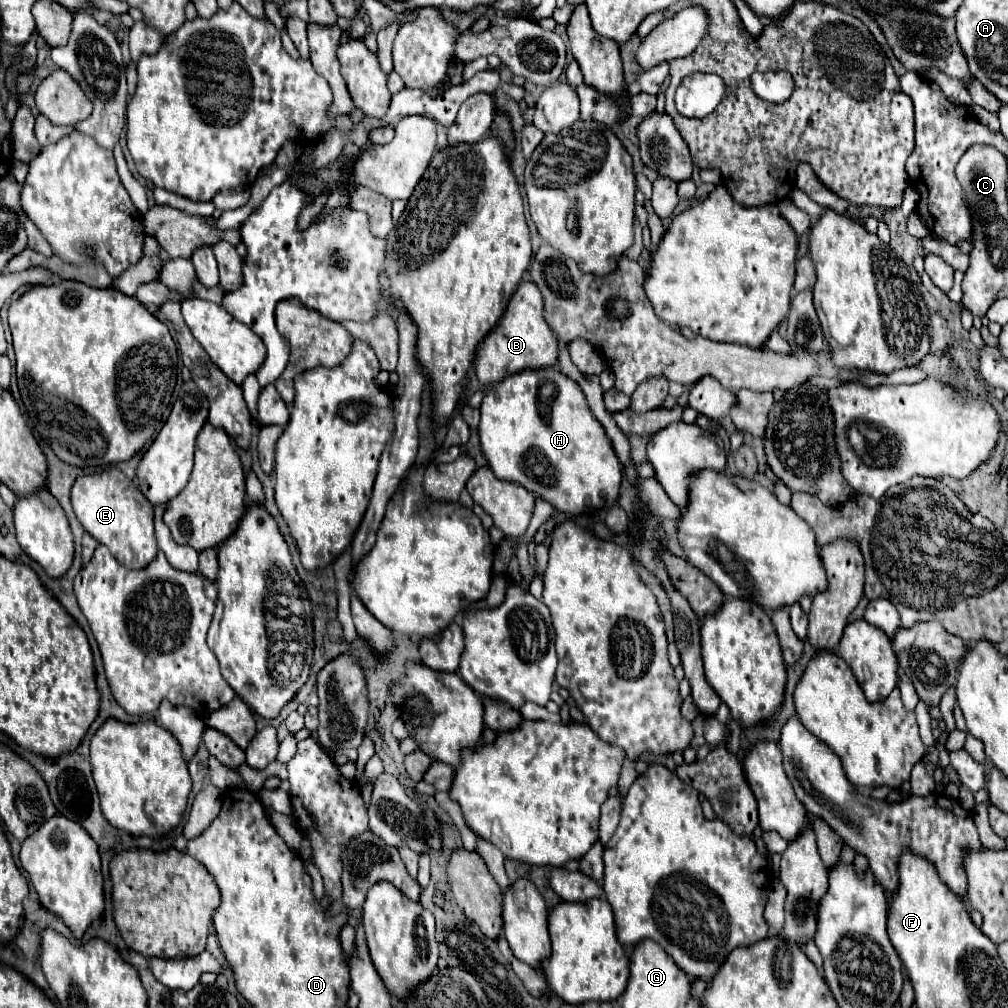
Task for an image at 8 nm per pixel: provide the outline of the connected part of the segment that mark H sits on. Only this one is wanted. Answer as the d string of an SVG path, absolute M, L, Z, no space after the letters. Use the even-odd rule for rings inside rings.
M544 367L536 371L526 369L506 377L484 395L480 413L480 445L496 477L520 483L564 513L594 513L602 509L606 501L608 507L616 503L622 473L612 443L608 441L602 425L590 413L580 385L574 379L562 375L556 367Z

